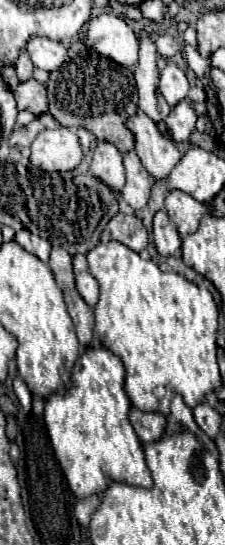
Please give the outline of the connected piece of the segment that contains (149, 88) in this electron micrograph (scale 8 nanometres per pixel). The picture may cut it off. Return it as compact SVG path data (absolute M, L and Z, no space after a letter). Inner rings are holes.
M145 29L139 33L139 63L135 69L135 81L139 91L139 109L155 123L163 123L171 107L159 93L157 49L151 35Z

